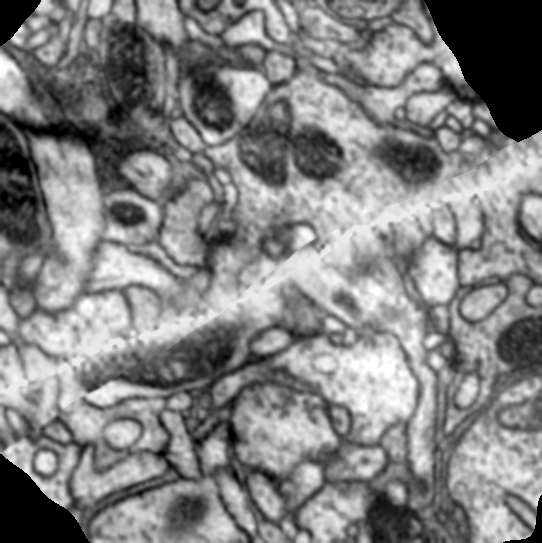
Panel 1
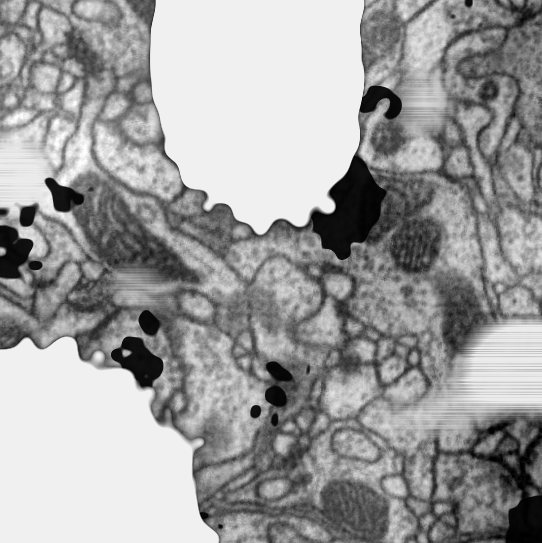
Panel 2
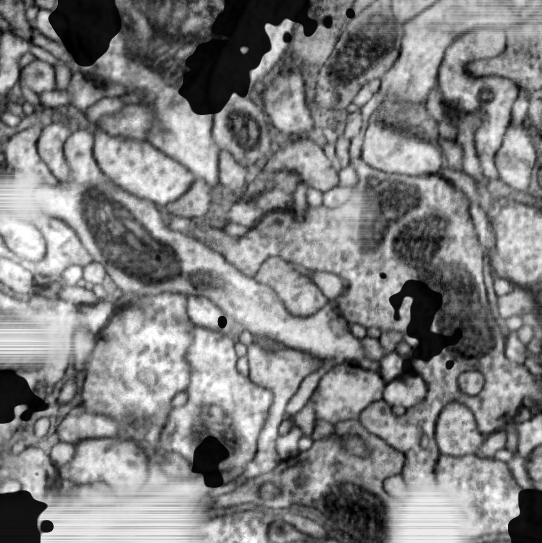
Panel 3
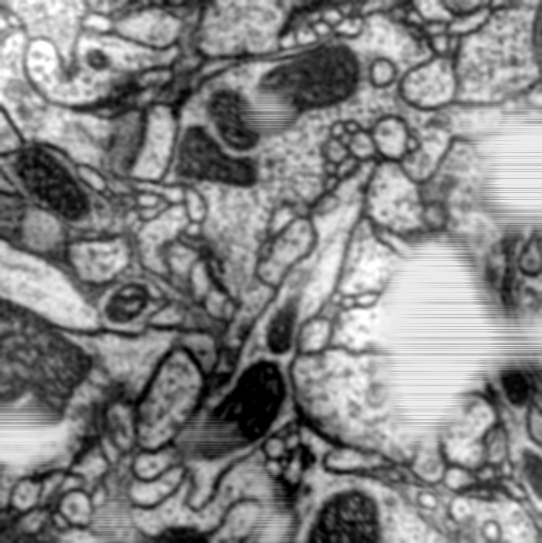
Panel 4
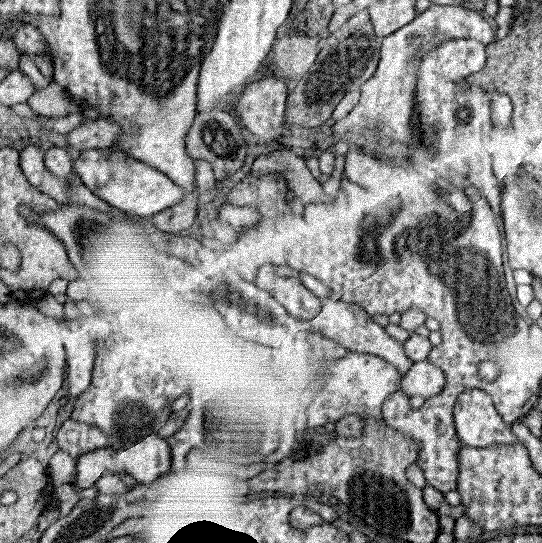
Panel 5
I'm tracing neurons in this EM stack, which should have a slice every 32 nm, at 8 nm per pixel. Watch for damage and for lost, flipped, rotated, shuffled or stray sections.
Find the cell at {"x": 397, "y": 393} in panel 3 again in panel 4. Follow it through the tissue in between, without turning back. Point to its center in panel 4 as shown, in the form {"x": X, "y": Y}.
{"x": 390, "y": 135}

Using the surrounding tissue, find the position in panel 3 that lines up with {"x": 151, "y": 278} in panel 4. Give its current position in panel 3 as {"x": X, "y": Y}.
{"x": 265, "y": 151}

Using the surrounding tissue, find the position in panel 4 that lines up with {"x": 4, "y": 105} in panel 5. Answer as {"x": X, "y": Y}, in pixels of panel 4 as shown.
{"x": 93, "y": 520}

